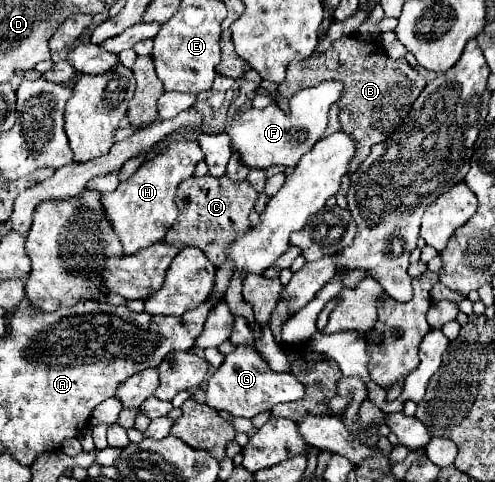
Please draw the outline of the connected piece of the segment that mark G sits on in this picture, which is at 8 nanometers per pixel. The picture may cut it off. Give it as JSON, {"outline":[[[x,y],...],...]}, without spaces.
{"outline":[[[241,346],[241,348],[235,348],[231,354],[227,354],[223,364],[207,380],[205,404],[215,410],[229,412],[231,416],[255,418],[259,412],[271,410],[275,404],[299,400],[303,392],[305,392],[303,384],[291,372],[279,374],[269,370],[269,366],[259,358],[255,348]]]}

